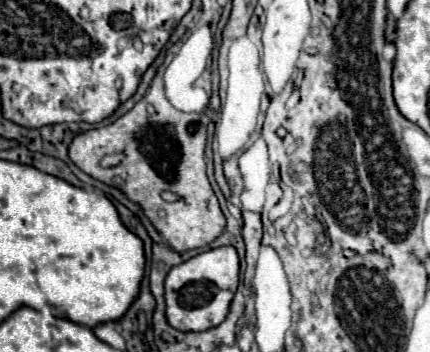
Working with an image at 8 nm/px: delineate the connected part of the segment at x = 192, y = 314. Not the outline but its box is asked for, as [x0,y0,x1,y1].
[164,245,240,331]

